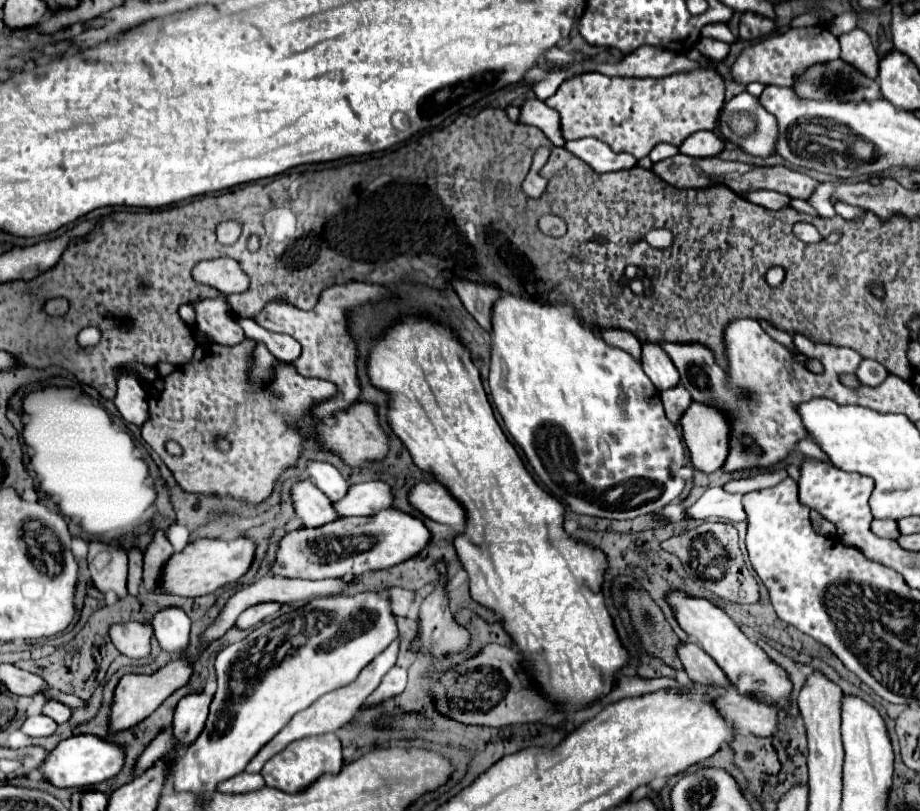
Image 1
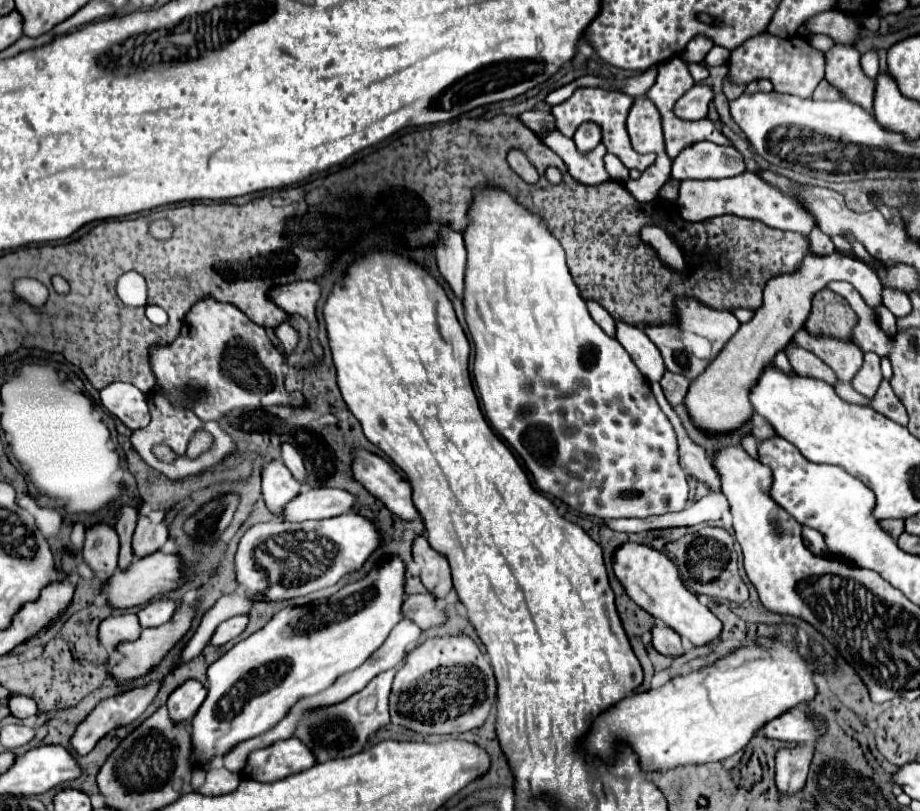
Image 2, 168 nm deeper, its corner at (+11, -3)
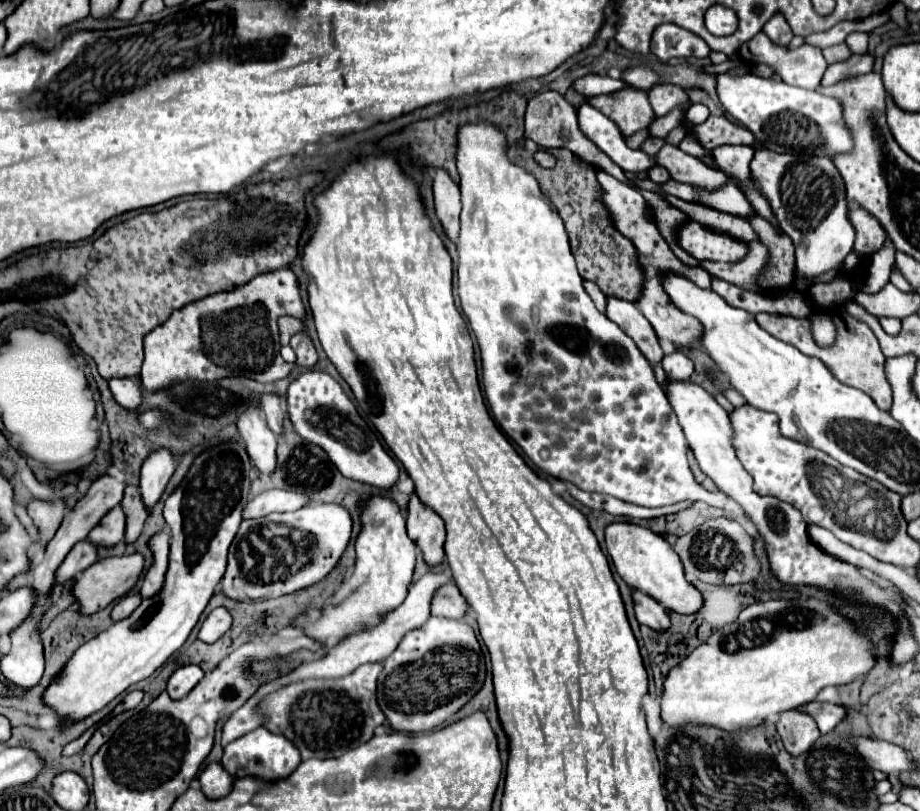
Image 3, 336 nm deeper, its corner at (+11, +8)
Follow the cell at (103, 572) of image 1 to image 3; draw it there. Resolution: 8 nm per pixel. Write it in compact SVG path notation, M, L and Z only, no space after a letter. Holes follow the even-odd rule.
M117 505L99 521L97 527L93 527L87 539L97 547L113 547L121 543L123 537L125 537L125 517L123 507Z

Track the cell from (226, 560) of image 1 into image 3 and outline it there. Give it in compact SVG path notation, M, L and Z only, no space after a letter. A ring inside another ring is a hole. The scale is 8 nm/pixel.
M131 553L131 555L123 555L123 557L107 557L107 559L103 559L103 561L97 561L97 563L91 565L91 567L87 567L87 569L75 579L75 583L73 583L73 587L71 587L71 595L75 597L81 613L93 615L93 613L97 613L97 611L105 609L105 607L107 607L109 603L113 603L115 599L127 595L127 593L135 587L141 571L143 571L143 557L141 557L139 553Z

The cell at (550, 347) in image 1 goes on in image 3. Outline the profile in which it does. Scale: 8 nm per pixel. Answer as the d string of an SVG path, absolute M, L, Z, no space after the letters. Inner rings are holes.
M487 121L469 123L463 125L457 131L457 171L459 171L459 187L461 187L461 233L459 233L459 299L461 307L469 319L469 325L477 337L479 349L481 349L481 361L483 361L483 385L489 409L493 413L495 423L501 427L501 431L515 441L523 453L547 475L559 477L565 481L571 481L583 491L595 491L595 493L607 493L617 499L641 505L641 507L663 507L673 505L679 501L701 501L703 487L695 481L689 463L687 463L687 443L683 437L683 429L675 417L675 411L671 409L661 385L657 383L653 369L649 361L643 357L643 353L637 349L635 341L627 337L613 321L609 321L603 313L599 313L591 301L591 297L583 289L583 279L577 273L575 259L569 249L567 231L563 227L563 221L557 213L557 209L551 205L551 201L543 195L537 179L527 173L523 167L515 165L507 157L507 139L505 133Z

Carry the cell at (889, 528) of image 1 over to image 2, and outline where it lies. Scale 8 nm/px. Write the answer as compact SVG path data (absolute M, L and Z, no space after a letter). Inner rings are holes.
M881 520L879 522L885 532L889 532L893 538L899 538L903 532L903 520Z

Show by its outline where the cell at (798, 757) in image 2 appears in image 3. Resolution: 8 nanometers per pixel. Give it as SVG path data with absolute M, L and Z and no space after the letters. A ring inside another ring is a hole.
M797 709L781 713L777 721L777 731L783 739L785 749L791 755L805 753L821 735L815 725L815 719L807 717L807 713L799 713Z

